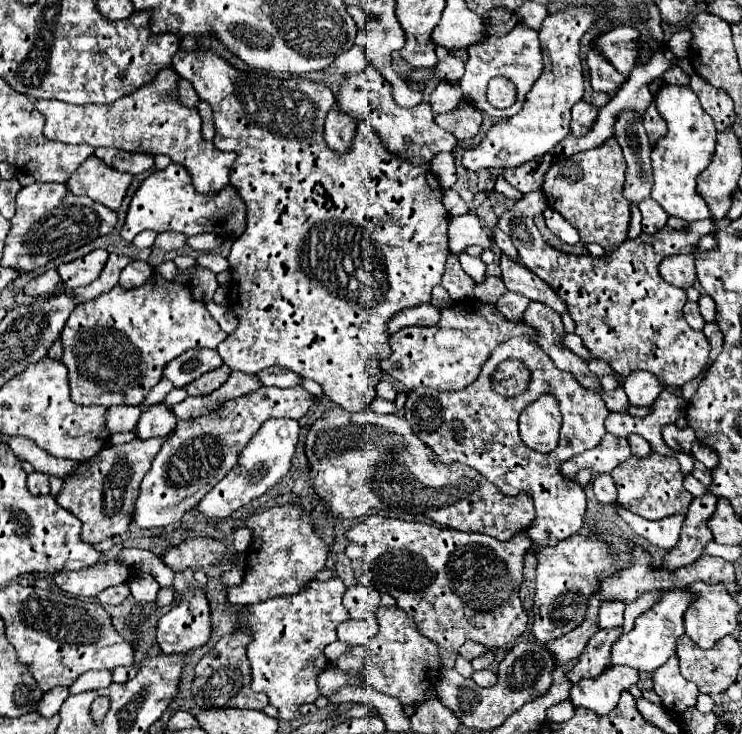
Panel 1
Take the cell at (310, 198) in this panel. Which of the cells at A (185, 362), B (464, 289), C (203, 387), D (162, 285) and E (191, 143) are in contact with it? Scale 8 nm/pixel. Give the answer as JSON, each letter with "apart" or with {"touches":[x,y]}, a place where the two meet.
{"A":{"touches":[219,355]},"B":{"touches":[444,268]},"C":{"touches":[227,366]},"D":{"touches":[221,342]},"E":{"touches":[233,160]}}

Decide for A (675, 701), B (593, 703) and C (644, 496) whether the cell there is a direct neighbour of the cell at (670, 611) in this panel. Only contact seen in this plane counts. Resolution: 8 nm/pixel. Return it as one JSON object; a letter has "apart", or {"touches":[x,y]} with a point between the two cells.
{"A":{"touches":[663,664]},"B":{"touches":[624,665]},"C":"apart"}

